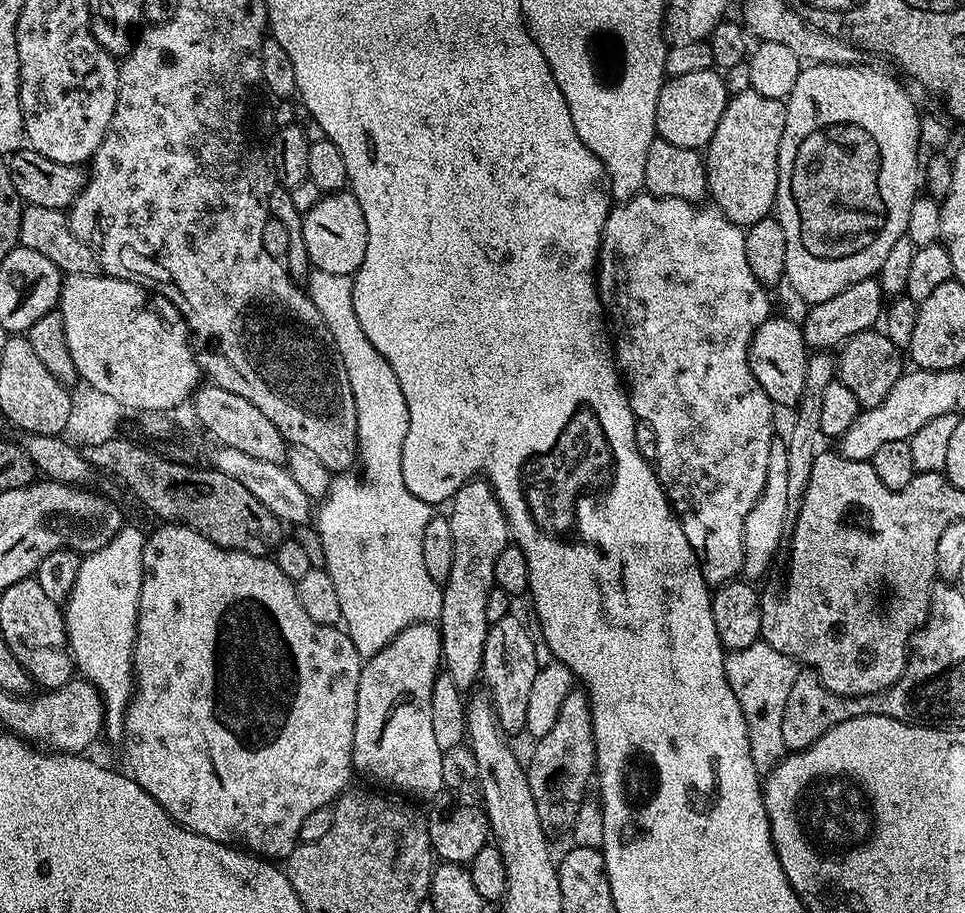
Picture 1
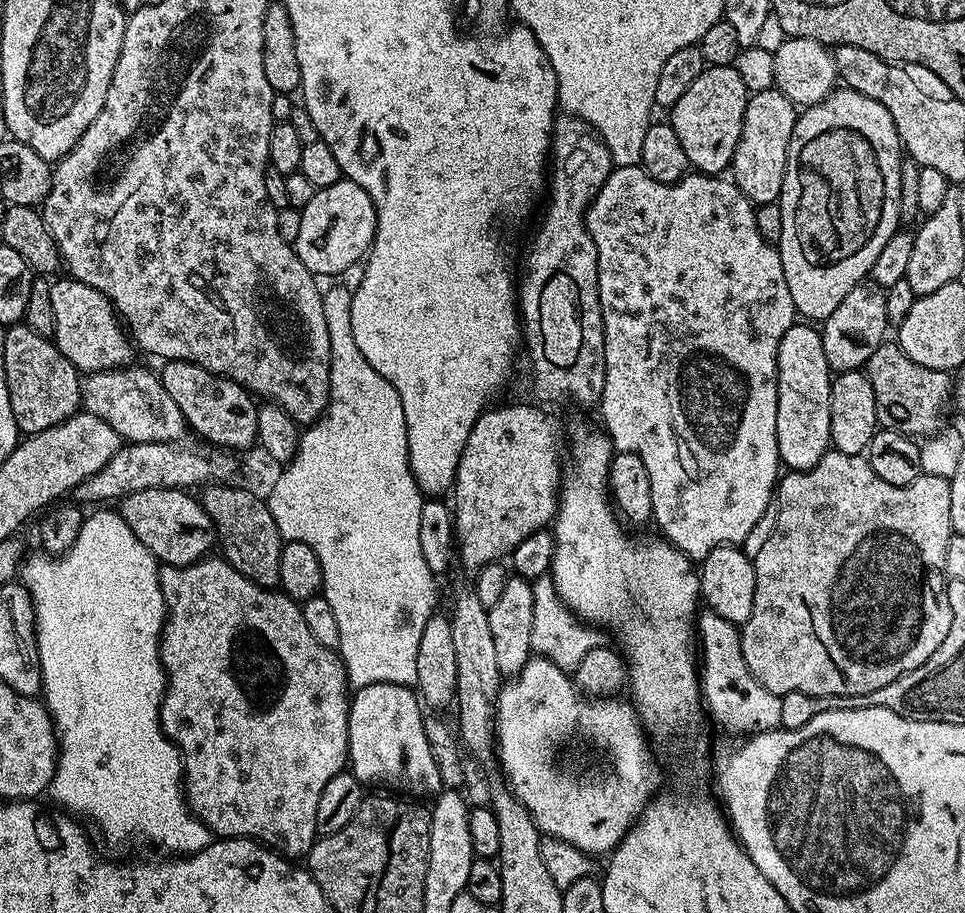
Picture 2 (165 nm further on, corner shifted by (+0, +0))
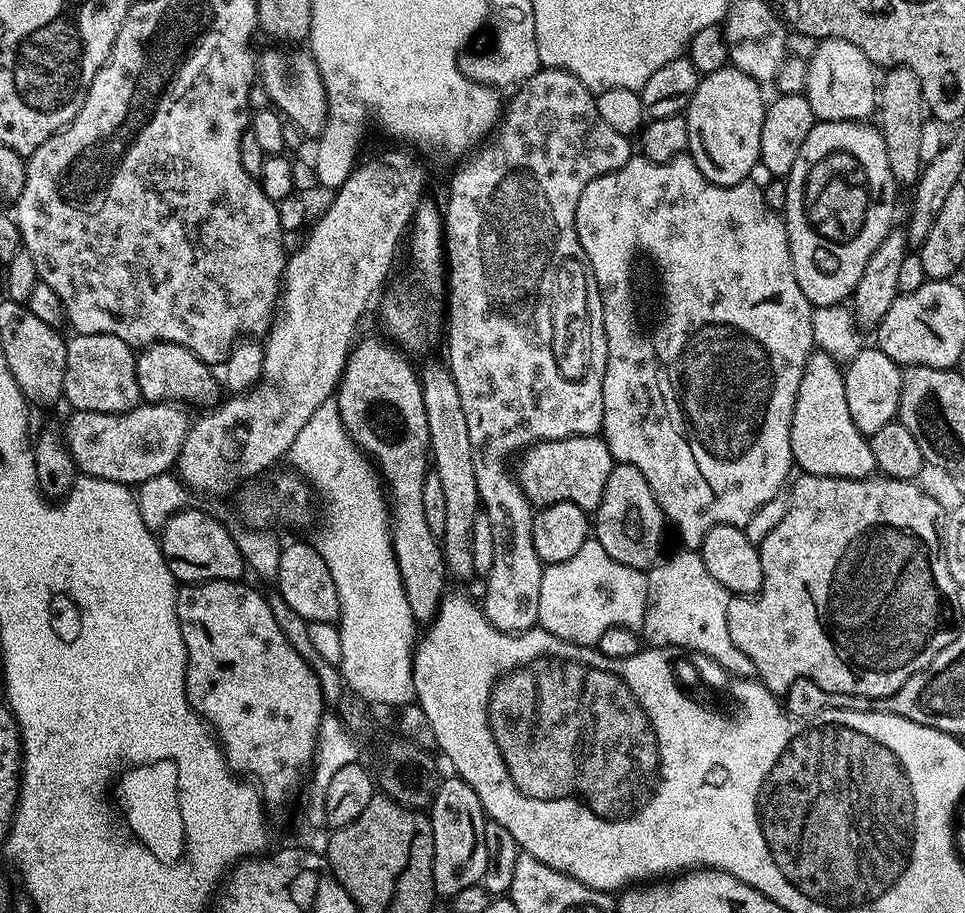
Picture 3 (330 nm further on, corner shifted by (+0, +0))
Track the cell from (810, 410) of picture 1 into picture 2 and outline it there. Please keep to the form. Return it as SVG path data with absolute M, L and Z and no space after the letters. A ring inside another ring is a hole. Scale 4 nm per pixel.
M867 283L858 285L846 298L834 314L827 316L822 321L819 329L822 338L822 350L826 352L826 362L833 373L854 372L863 369L867 365L870 354L878 350L878 346L885 343L884 336L890 331L890 325L886 318L886 298L884 292L875 286Z

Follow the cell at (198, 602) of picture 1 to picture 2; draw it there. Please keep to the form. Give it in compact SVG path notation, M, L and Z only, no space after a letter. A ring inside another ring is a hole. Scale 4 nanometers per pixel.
M223 558L212 559L197 560L185 568L164 566L159 569L160 589L166 609L164 630L160 638L160 662L164 666L166 677L164 701L160 704L160 726L164 729L164 735L182 753L182 784L186 789L186 803L201 824L205 824L213 834L222 838L247 838L279 852L285 858L304 858L318 839L318 798L322 798L326 782L345 771L349 763L348 671L344 668L337 649L322 646L322 642L318 642L318 638L310 634L310 626L306 626L306 618L302 618L302 607L297 601L279 590L263 588L250 582L250 578L234 570L234 566L230 566Z

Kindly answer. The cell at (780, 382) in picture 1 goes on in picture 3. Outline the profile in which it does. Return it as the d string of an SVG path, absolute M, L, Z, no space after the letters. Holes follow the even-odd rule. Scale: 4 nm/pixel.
M819 350L808 357L798 386L794 418L790 422L790 450L795 467L809 476L862 480L878 468L869 437L860 432L858 426L854 426L854 418L850 418L841 365Z

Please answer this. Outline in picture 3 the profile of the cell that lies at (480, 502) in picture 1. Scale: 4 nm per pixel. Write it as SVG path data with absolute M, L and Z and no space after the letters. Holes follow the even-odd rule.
M599 435L543 440L526 448L520 459L516 477L520 488L535 507L574 502L574 506L589 514L595 513L602 502L602 490L606 490L606 478L610 478L614 463L606 442Z

